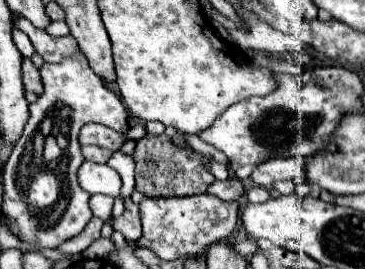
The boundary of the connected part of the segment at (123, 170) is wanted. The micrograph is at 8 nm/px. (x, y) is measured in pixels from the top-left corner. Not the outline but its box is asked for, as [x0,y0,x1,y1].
[108,150,134,198]

